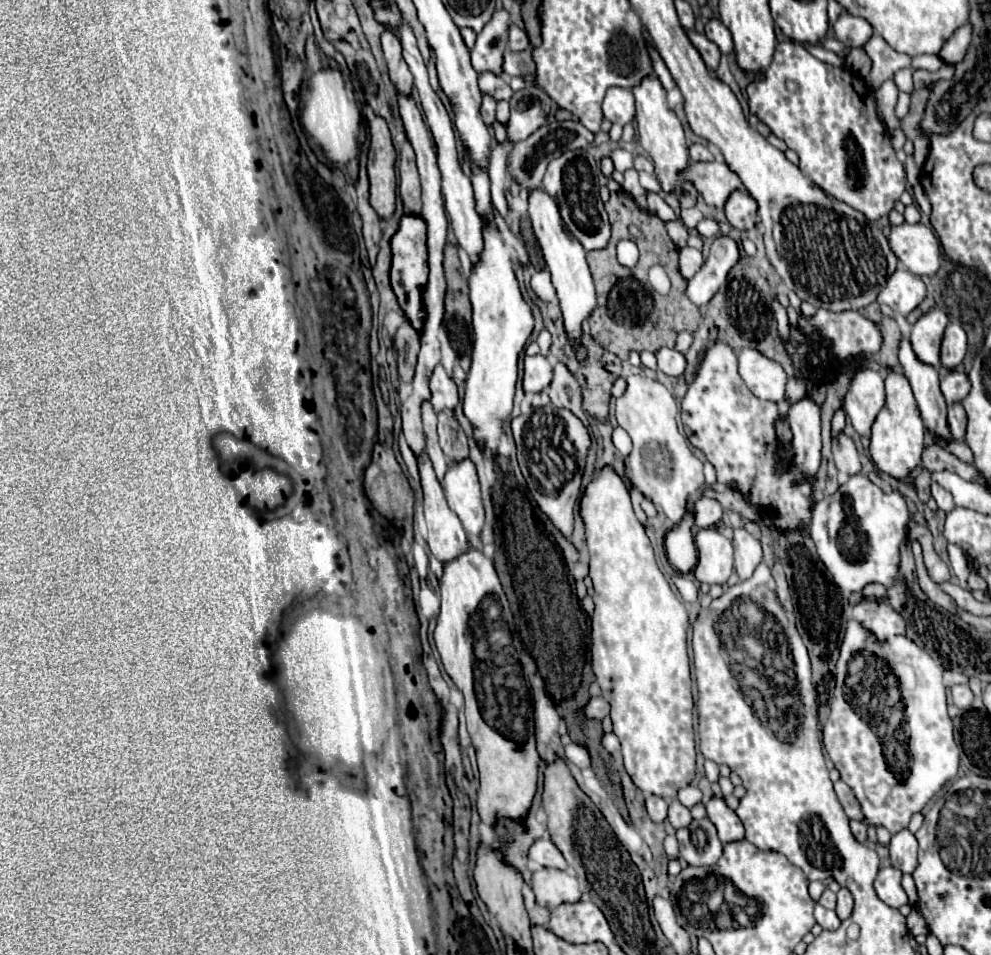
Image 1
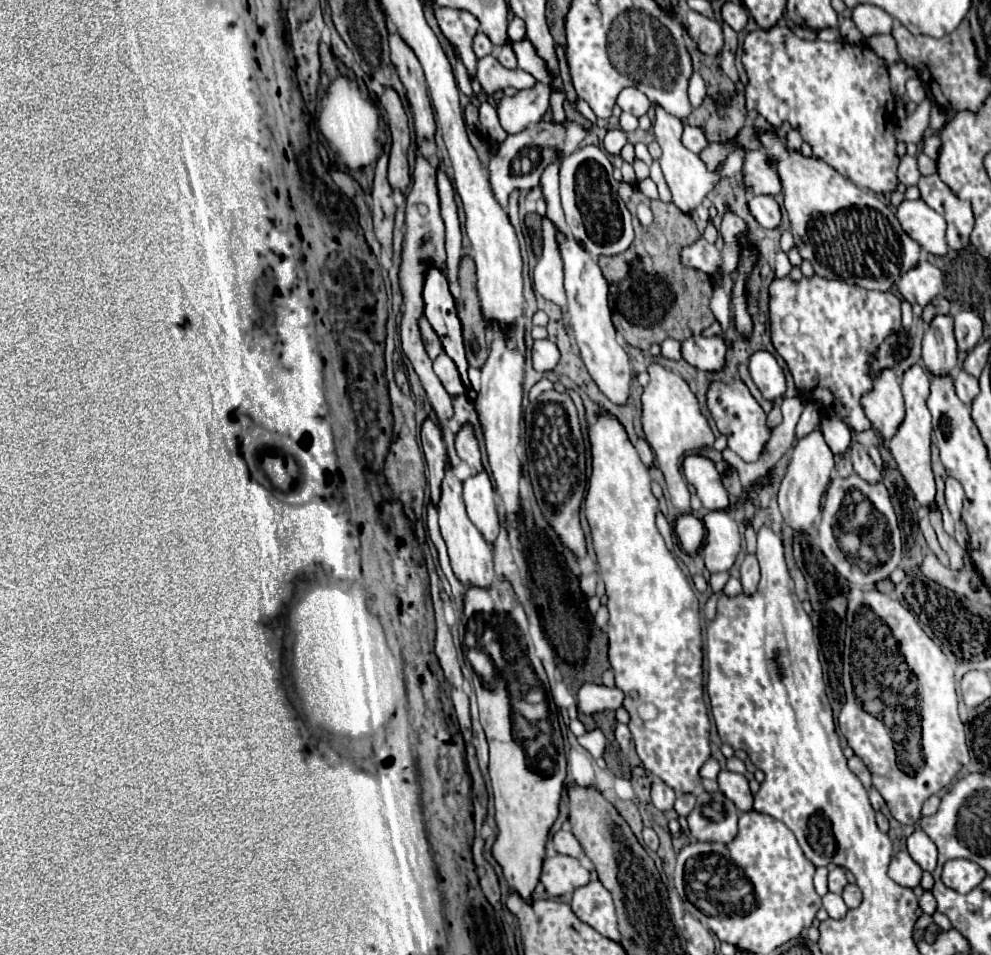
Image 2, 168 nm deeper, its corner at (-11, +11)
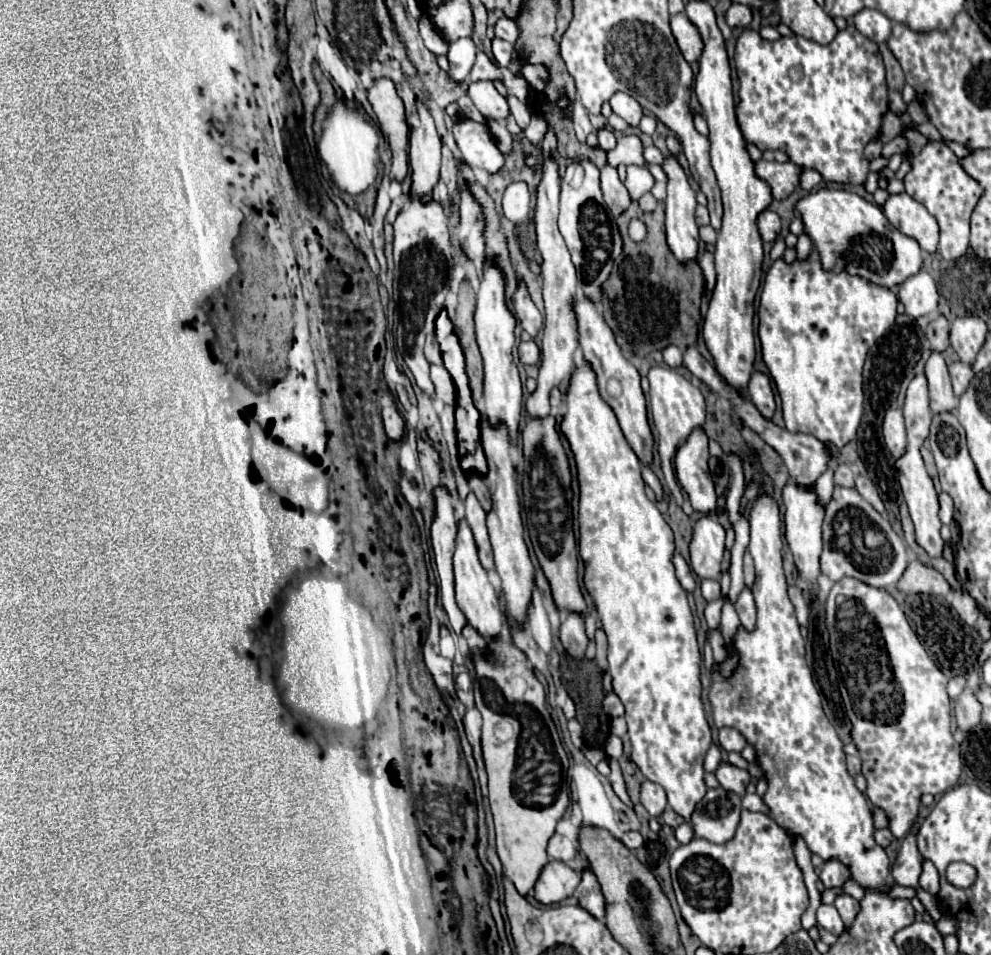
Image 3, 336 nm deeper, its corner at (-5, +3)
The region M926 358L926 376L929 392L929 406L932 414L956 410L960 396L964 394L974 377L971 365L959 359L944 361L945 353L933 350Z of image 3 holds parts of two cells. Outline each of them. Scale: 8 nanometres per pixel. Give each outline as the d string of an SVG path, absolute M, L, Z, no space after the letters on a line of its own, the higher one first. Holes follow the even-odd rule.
M933 350L926 358L926 376L929 392L929 406L932 414L956 410L958 399L954 396L948 363L944 361L945 353Z
M959 359L954 361L955 363L952 363L952 361L948 363L948 369L954 396L959 399L959 397L962 396L966 390L968 390L975 373L973 373L971 365L962 363Z

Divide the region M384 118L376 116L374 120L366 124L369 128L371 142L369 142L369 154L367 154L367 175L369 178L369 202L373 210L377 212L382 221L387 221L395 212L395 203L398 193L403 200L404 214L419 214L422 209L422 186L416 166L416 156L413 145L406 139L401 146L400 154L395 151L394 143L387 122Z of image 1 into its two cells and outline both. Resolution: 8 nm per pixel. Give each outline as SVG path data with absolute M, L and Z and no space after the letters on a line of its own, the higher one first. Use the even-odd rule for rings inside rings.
M376 116L366 124L371 142L367 154L367 175L369 178L369 202L382 221L387 221L395 212L398 191L397 160L394 143L387 122Z
M406 139L401 146L399 160L397 160L397 177L404 214L419 214L422 209L422 186L415 152L409 139Z

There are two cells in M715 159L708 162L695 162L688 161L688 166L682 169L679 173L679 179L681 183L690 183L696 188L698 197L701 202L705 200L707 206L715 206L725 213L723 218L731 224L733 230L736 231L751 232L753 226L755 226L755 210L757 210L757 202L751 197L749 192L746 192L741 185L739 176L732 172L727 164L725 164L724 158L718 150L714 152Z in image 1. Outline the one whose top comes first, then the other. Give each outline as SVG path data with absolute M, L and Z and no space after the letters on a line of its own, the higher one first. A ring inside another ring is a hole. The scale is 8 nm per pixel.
M718 150L715 159L708 162L688 161L688 166L679 173L681 183L690 183L696 188L701 202L715 206L719 211L724 209L725 201L735 190L742 189L739 176L732 172Z
M742 188L729 195L722 214L725 213L723 218L731 224L733 230L737 228L736 231L740 233L749 233L755 226L755 210L757 210L757 202Z

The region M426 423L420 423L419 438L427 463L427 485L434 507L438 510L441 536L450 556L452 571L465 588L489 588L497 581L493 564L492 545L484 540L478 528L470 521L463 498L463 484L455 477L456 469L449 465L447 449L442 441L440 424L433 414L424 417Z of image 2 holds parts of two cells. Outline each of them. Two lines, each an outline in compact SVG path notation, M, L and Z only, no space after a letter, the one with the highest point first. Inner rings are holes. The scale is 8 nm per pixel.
M433 414L424 417L426 423L420 423L419 438L421 448L427 463L427 485L430 486L430 495L434 507L439 510L441 498L441 484L444 480L445 471L449 466L447 449L442 441L440 424Z
M447 466L441 484L439 527L450 556L452 571L465 588L489 588L497 581L493 564L492 545L484 540L478 528L470 521L463 498L463 484L455 477L456 469Z

